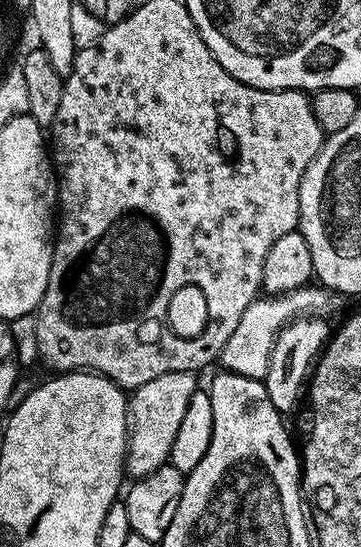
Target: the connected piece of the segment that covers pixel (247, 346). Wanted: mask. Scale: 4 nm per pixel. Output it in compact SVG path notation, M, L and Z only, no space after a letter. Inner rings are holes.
M315 283L288 293L260 296L249 307L245 307L245 315L241 315L241 323L237 323L237 331L229 335L229 343L225 343L218 364L226 372L263 381L269 371L269 359L280 331L296 317L326 314L325 311L330 307L331 300L333 300L332 294Z

